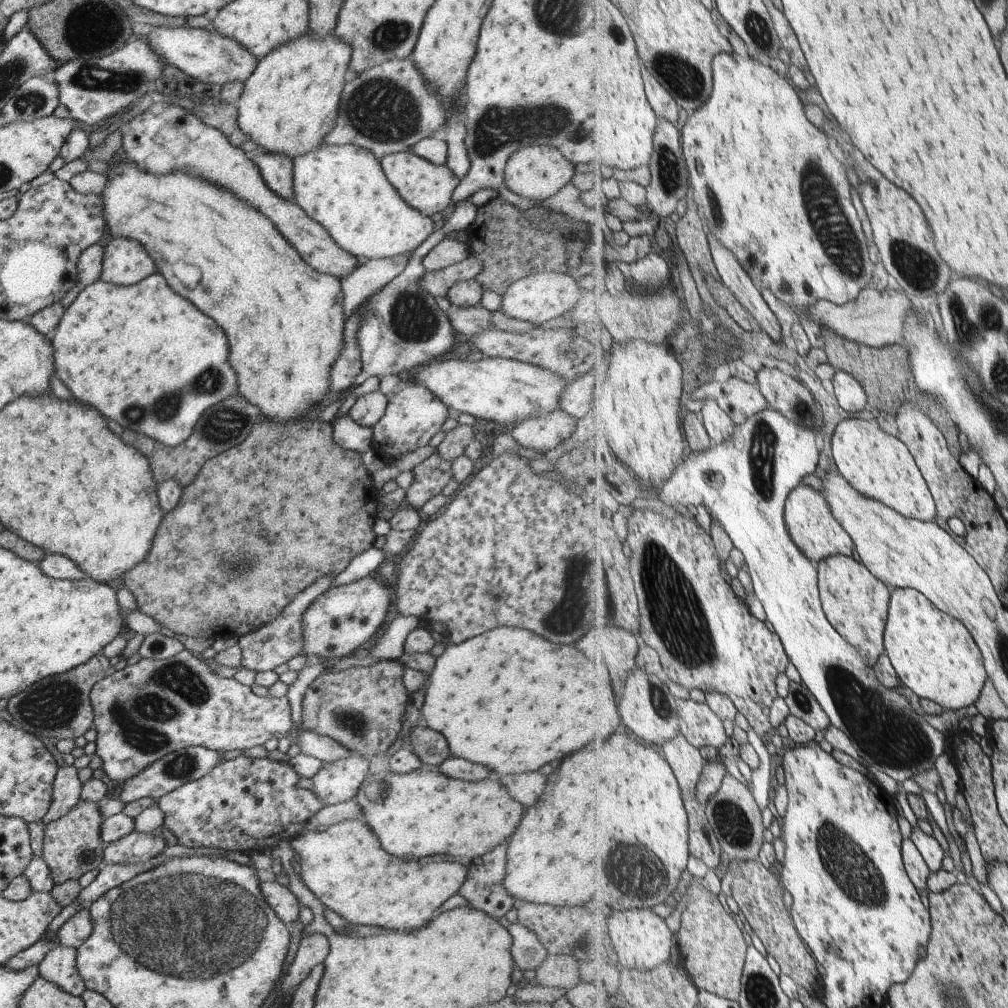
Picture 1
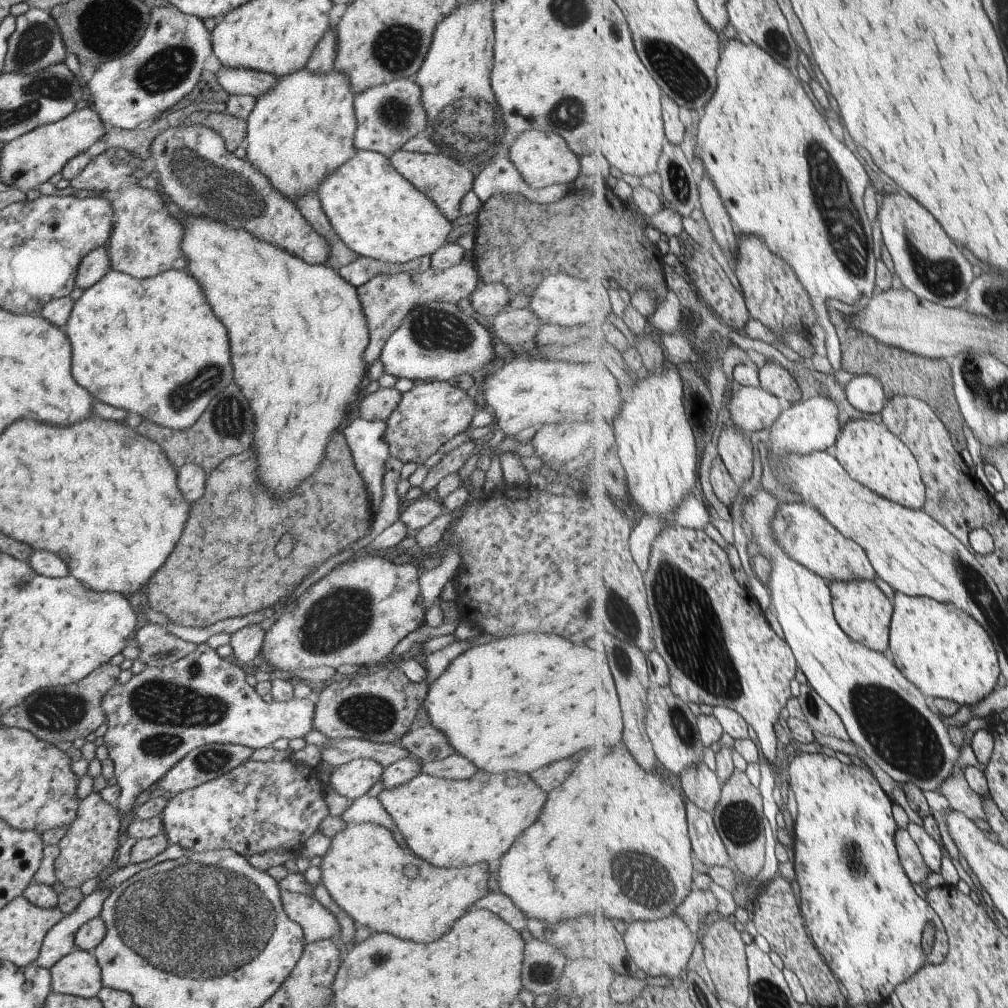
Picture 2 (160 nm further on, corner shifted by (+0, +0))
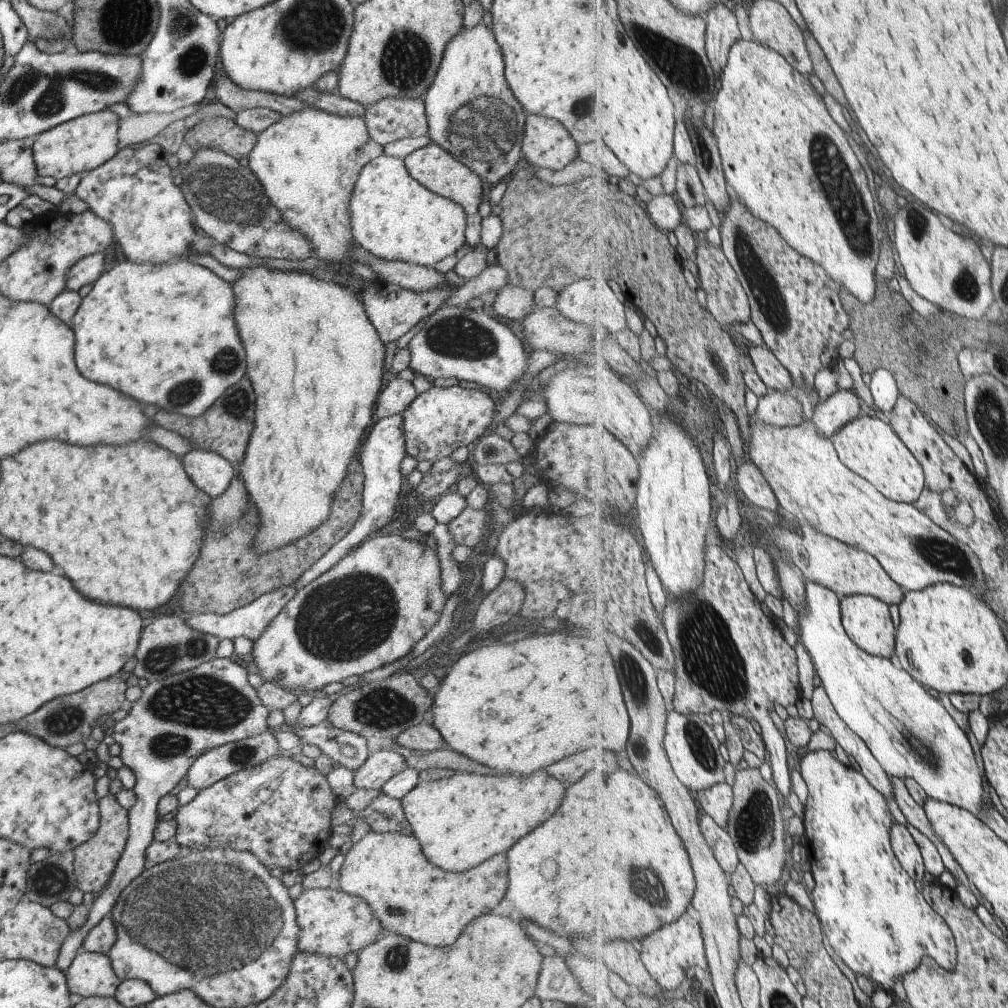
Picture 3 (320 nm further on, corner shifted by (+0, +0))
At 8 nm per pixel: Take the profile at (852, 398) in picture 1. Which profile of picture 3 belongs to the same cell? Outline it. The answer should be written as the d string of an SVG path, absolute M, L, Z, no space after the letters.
M877 369L871 374L869 390L875 406L881 411L890 413L902 396L895 376L886 369Z

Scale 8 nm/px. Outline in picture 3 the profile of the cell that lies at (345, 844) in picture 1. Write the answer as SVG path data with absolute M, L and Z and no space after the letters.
M369 831L361 840L351 845L344 855L339 878L339 888L350 895L361 897L379 919L385 933L395 933L429 944L429 946L447 946L457 940L465 924L481 914L489 913L505 894L507 886L507 860L505 854L491 856L479 866L467 872L452 873L433 866L422 853L421 845L413 834L376 833Z

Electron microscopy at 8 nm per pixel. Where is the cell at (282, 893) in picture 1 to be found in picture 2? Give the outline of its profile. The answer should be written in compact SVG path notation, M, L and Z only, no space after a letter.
M280 889L280 901L289 920L301 927L305 943L327 940L339 932L337 918L313 897Z

